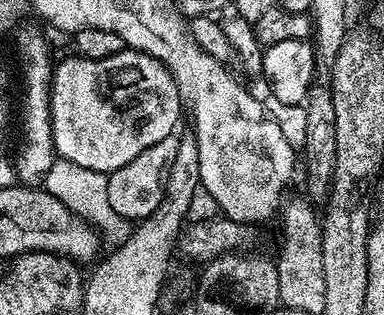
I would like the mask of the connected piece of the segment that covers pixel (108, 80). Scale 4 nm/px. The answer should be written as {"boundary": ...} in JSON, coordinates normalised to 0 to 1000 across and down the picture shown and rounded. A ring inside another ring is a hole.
{"boundary":[[[339,152],[253,194],[190,178],[172,184],[148,219],[143,210],[130,232],[125,349],[135,359],[135,460],[146,470],[148,502],[279,556],[349,508],[378,467],[435,451],[469,371],[448,359],[448,330],[464,321],[458,270],[417,184]]]}

